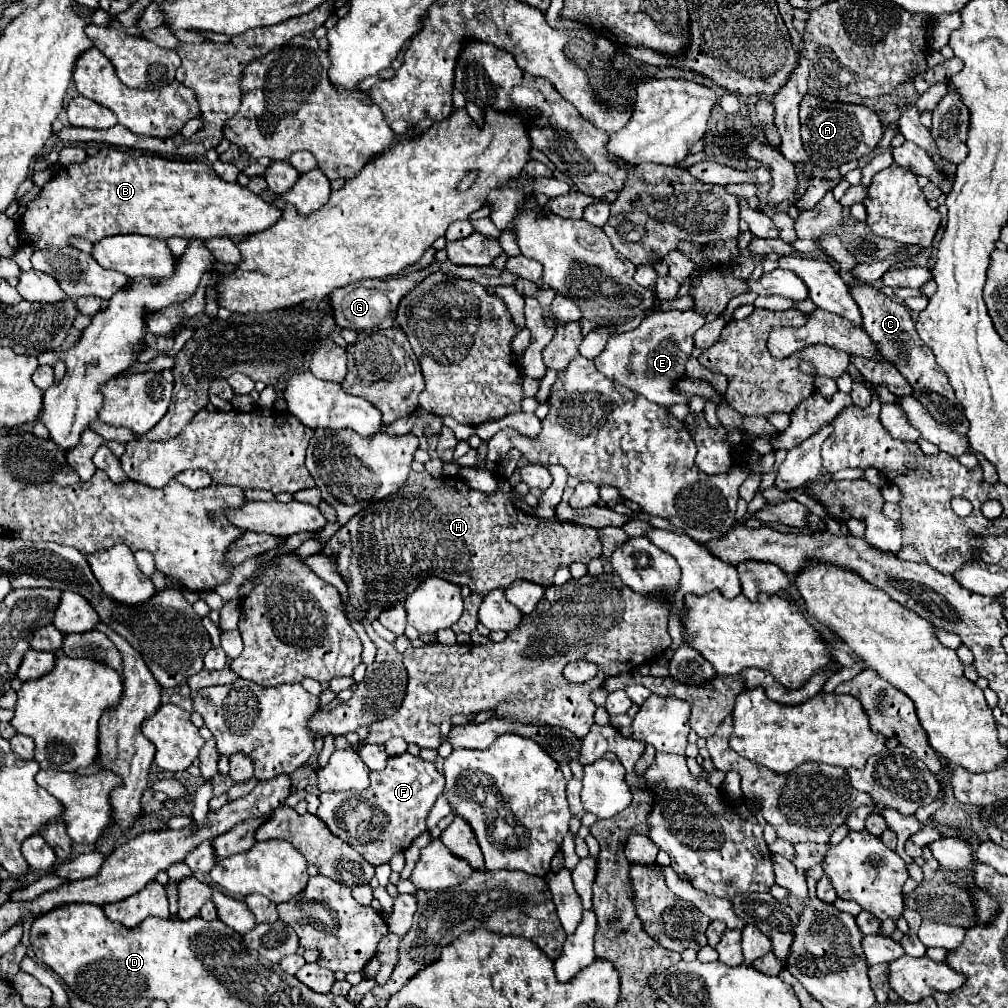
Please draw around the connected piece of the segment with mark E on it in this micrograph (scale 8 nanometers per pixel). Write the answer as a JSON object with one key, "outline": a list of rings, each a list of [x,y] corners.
{"outline":[[[658,300],[648,310],[642,324],[630,332],[610,336],[606,348],[600,356],[594,358],[596,368],[608,376],[612,382],[628,386],[630,390],[646,396],[650,402],[670,408],[672,404],[688,402],[686,396],[674,390],[676,382],[684,376],[684,364],[694,350],[694,332],[706,324],[704,316],[688,310],[658,310]]]}

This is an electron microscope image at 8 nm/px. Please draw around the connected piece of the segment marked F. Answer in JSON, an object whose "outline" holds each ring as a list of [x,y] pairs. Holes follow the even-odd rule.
{"outline":[[[404,752],[402,756],[388,758],[382,772],[370,772],[370,786],[366,790],[354,792],[354,806],[350,808],[350,814],[354,814],[356,824],[346,824],[346,810],[342,810],[342,806],[346,806],[346,792],[320,794],[320,808],[316,816],[322,818],[322,822],[328,822],[328,830],[354,846],[366,862],[378,866],[388,862],[394,854],[404,852],[414,838],[428,830],[426,816],[442,790],[444,776],[436,770],[436,766],[420,756]],[[356,798],[360,804],[356,804]]]}

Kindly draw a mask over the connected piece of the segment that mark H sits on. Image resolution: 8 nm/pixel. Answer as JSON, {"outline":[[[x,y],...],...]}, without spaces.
{"outline":[[[412,472],[402,490],[358,512],[354,518],[350,518],[350,522],[340,526],[324,546],[324,554],[334,554],[338,558],[338,570],[348,584],[350,604],[344,606],[344,612],[360,622],[360,608],[364,608],[368,620],[372,622],[386,606],[404,600],[414,588],[420,586],[422,578],[428,576],[438,576],[452,584],[468,586],[472,592],[480,594],[488,594],[494,588],[508,588],[518,578],[536,582],[540,586],[550,586],[560,566],[570,566],[574,562],[590,564],[590,560],[602,556],[602,544],[596,528],[568,522],[562,524],[556,518],[540,520],[532,514],[516,512],[510,500],[511,491],[509,482],[498,480],[498,488],[490,496],[472,490],[466,482],[458,482],[458,478],[452,476],[434,478],[428,472]]]}

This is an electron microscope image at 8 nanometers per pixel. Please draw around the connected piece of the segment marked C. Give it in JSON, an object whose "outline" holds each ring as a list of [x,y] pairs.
{"outline":[[[828,234],[828,238],[822,238],[822,240],[818,238],[818,244],[836,262],[840,278],[846,282],[846,286],[850,290],[850,296],[860,306],[860,312],[862,312],[862,318],[864,318],[864,330],[874,340],[882,358],[892,362],[892,366],[898,368],[898,372],[912,386],[912,396],[924,408],[928,408],[932,418],[936,418],[938,422],[944,422],[946,426],[950,426],[958,434],[966,434],[968,432],[968,422],[966,422],[966,416],[962,414],[962,406],[958,406],[956,394],[954,394],[954,390],[952,390],[952,386],[946,378],[946,372],[936,364],[936,358],[934,358],[932,350],[918,338],[918,332],[914,328],[914,320],[912,320],[910,310],[904,304],[900,304],[898,300],[888,298],[882,290],[854,280],[854,266],[858,264],[858,260],[854,258],[854,254],[848,252],[848,248],[844,246],[844,242],[838,236]]]}

